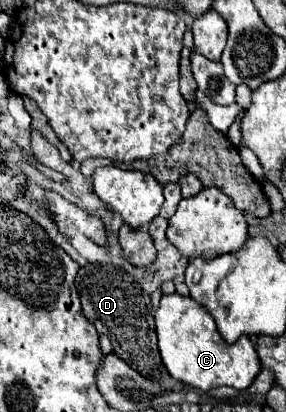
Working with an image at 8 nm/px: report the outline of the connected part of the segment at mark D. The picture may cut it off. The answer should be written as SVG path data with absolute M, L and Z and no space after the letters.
M86 264L76 276L76 290L80 294L84 316L96 326L96 330L112 340L114 354L130 362L132 368L142 372L152 382L166 386L166 390L182 390L184 384L174 380L162 364L156 346L156 326L152 316L150 296L142 292L132 274L114 264Z

